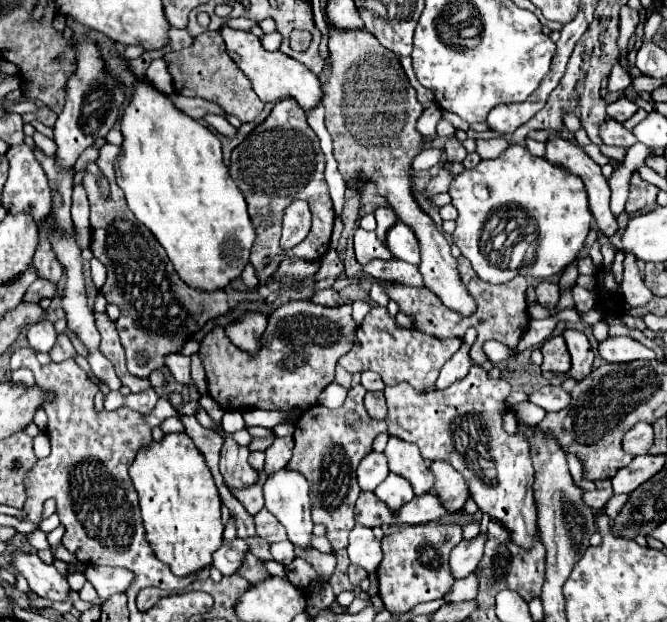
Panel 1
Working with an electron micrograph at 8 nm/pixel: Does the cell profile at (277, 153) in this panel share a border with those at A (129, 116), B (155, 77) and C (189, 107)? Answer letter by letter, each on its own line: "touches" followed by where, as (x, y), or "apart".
A: touches (246, 209)
B: apart
C: apart

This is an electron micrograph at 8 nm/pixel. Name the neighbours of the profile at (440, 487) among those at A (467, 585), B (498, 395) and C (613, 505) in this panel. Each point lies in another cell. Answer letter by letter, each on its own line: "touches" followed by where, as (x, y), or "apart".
A: apart
B: touches (455, 470)
C: apart

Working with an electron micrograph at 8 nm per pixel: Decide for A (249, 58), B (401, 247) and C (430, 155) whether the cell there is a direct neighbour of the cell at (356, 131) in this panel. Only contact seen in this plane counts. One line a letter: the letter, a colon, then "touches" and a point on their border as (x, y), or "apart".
A: touches (322, 92)
B: touches (415, 236)
C: touches (415, 157)

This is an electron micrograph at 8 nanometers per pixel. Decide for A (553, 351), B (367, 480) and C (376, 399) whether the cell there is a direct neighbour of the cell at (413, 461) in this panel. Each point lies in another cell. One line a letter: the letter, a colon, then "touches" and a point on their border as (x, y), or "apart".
A: apart
B: touches (387, 461)
C: apart

